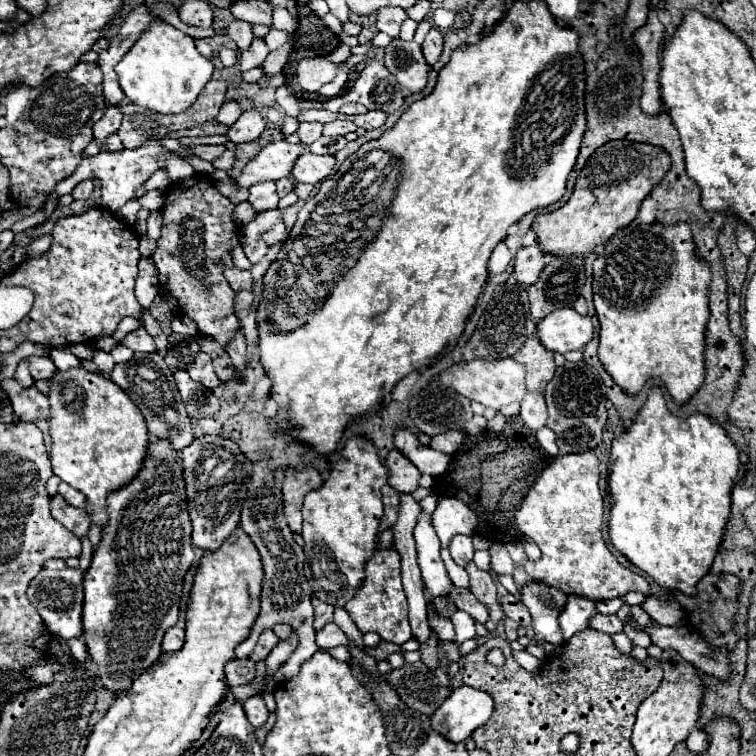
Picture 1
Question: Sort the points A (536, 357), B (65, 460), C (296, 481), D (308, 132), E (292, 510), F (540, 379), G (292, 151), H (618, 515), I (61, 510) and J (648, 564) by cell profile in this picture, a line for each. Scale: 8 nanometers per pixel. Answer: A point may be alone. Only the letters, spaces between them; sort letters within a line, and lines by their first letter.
A F
B
C E
D
G
H J
I

